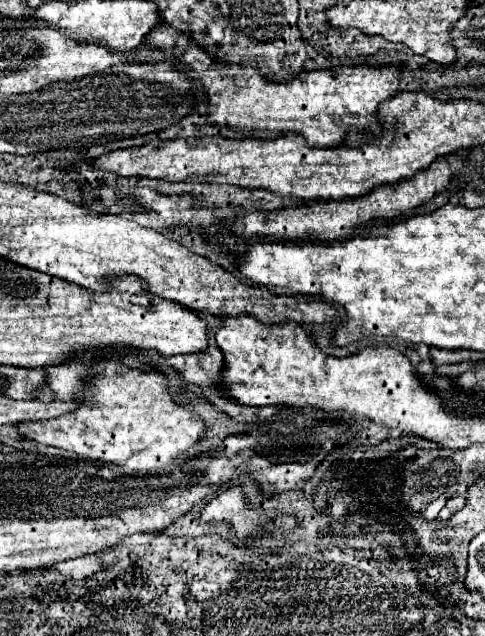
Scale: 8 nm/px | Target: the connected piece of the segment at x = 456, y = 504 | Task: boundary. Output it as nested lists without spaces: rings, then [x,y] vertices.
[[[455,496],[453,500],[447,500],[447,504],[443,506],[443,510],[439,512],[437,520],[447,520],[451,518],[455,512],[459,512],[465,506],[465,496]]]

